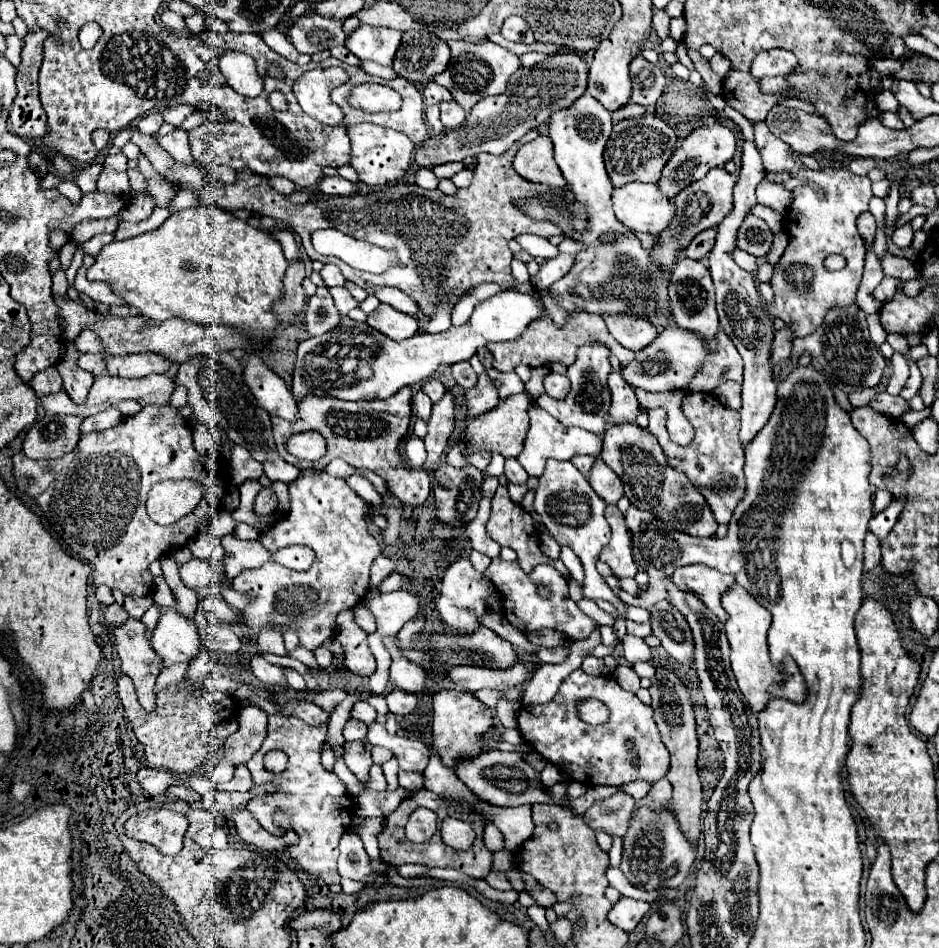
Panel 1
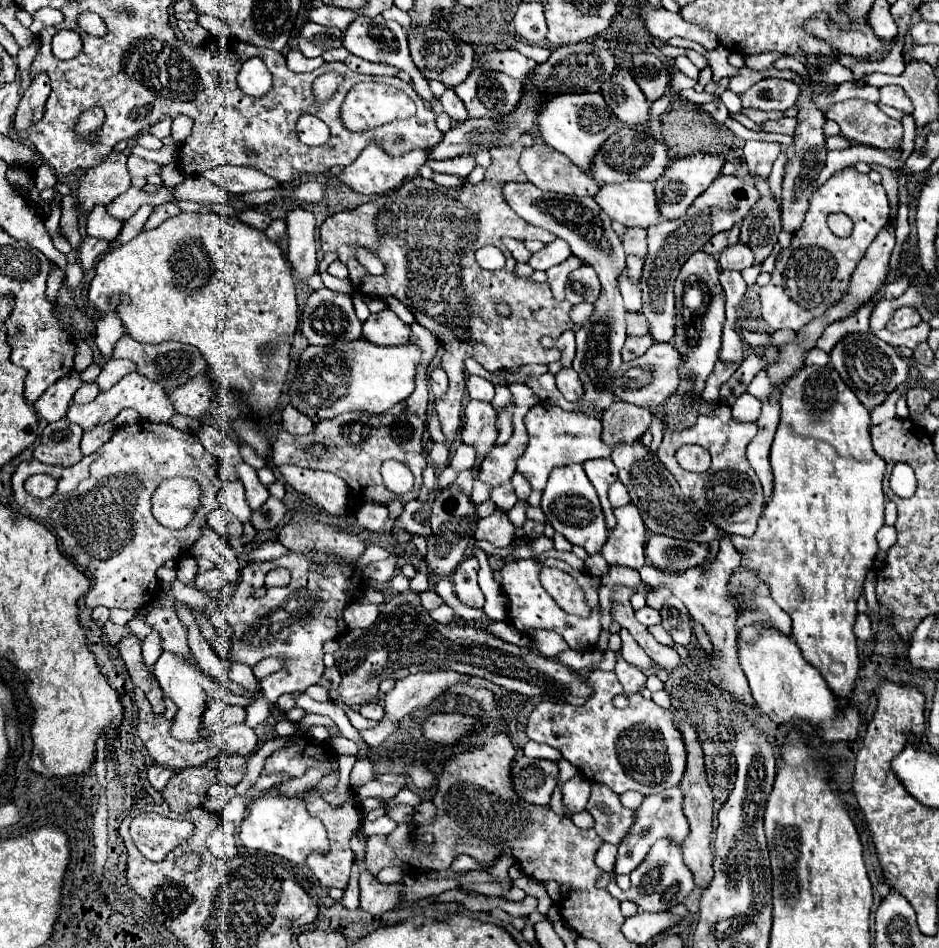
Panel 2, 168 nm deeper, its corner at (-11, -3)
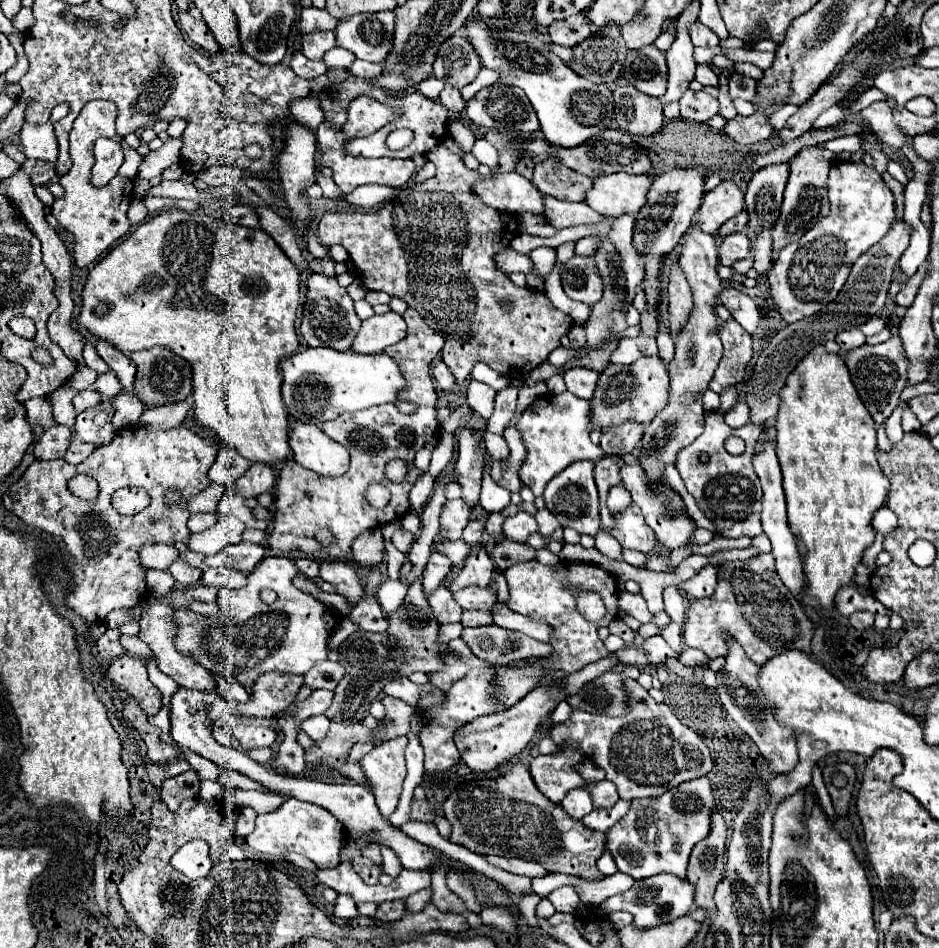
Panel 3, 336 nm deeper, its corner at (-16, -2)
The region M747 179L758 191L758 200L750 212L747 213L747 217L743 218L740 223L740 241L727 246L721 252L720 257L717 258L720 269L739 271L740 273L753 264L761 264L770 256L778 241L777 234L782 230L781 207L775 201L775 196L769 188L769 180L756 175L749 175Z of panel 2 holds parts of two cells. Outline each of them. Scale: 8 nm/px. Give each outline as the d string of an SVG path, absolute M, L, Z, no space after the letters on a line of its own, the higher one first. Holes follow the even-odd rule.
M749 175L748 181L758 191L758 200L740 223L740 241L752 250L754 264L761 264L772 253L781 226L781 207L769 188L769 180Z
M739 241L727 248L723 249L720 257L718 259L718 264L720 269L739 271L749 268L754 264L754 255L751 249L743 242Z

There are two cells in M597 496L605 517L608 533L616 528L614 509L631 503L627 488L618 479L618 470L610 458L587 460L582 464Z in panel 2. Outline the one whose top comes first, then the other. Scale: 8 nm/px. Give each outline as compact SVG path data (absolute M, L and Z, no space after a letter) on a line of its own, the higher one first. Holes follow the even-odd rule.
M610 458L587 460L582 465L589 482L593 484L593 488L597 491L603 517L605 517L605 525L610 534L612 529L616 528L616 518L614 509L608 500L608 490L611 484L618 479L617 467Z
M619 479L611 484L608 490L608 500L613 509L631 503L627 488L625 488L625 485Z

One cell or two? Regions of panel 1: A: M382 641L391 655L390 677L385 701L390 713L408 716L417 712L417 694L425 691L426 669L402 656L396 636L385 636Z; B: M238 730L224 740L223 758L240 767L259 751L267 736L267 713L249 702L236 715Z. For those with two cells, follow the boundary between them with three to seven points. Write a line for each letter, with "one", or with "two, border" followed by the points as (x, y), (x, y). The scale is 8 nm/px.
A: two, border (387, 691), (399, 688), (416, 694)
B: one

